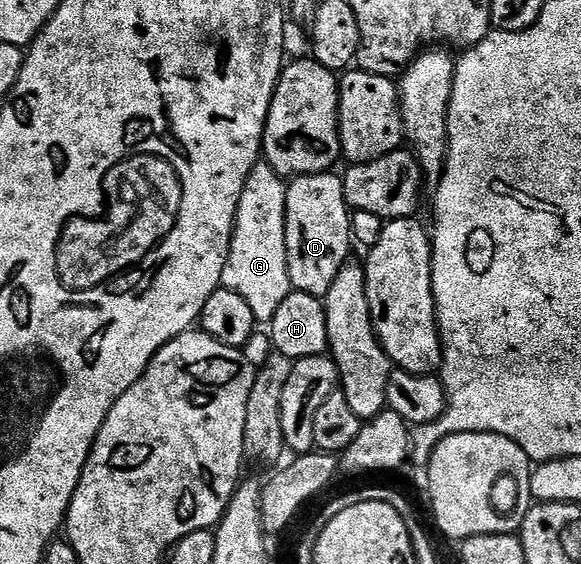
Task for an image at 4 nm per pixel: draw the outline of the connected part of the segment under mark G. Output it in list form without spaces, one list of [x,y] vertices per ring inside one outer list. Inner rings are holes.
[[[257,162],[240,197],[230,252],[226,268],[222,272],[223,289],[238,292],[238,296],[250,304],[250,312],[254,312],[257,323],[260,324],[271,323],[282,300],[286,300],[286,296],[293,291],[286,260],[287,191],[285,179],[274,172],[268,162]]]

